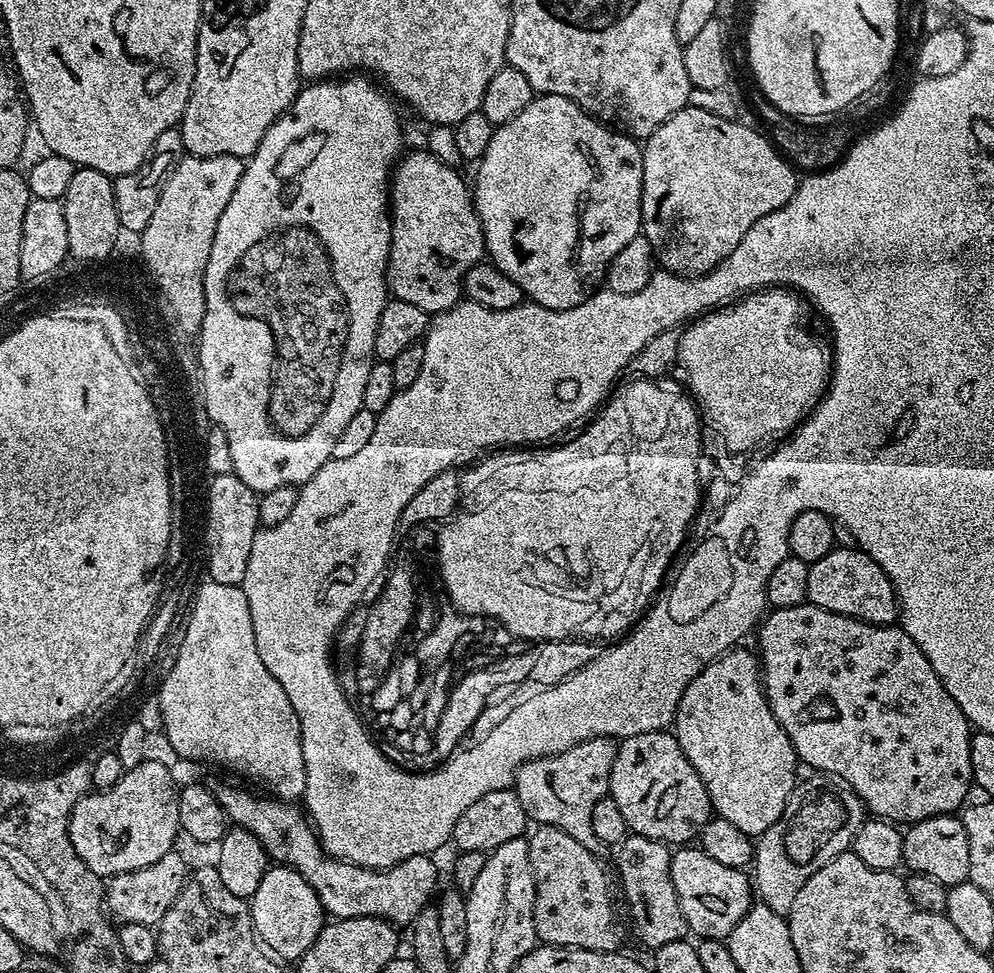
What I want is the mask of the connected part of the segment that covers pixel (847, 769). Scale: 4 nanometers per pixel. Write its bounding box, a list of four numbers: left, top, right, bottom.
[758,603,974,826]

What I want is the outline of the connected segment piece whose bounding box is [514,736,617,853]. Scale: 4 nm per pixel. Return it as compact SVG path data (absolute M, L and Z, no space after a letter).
M599 736L565 752L527 760L516 772L514 790L528 817L534 817L537 825L549 824L558 830L566 830L566 834L582 842L586 850L599 853L602 845L598 838L594 838L590 814L594 814L594 806L608 796L608 779L614 766L616 746L617 741L613 737Z

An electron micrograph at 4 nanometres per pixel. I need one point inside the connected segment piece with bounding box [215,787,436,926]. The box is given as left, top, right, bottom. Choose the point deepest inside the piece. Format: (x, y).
(397, 894)

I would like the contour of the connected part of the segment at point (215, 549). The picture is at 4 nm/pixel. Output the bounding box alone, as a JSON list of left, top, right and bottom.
[208,475,261,585]

